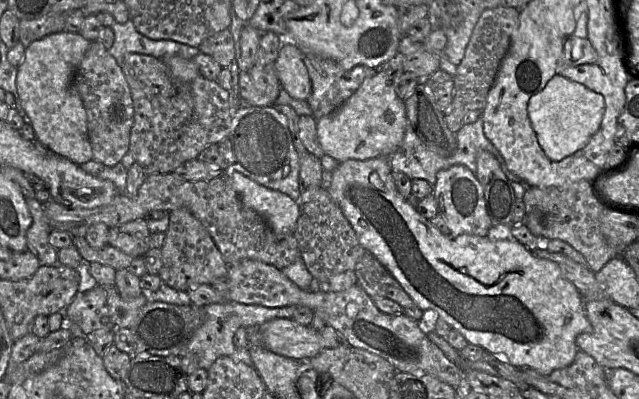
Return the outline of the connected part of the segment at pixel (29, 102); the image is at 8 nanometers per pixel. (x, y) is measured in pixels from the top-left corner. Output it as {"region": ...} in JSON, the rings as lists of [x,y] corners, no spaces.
{"region":[[[63,31],[32,42],[17,67],[17,99],[34,130],[36,140],[51,152],[79,165],[93,159],[87,115],[74,86],[74,74],[91,42],[79,33]]]}

